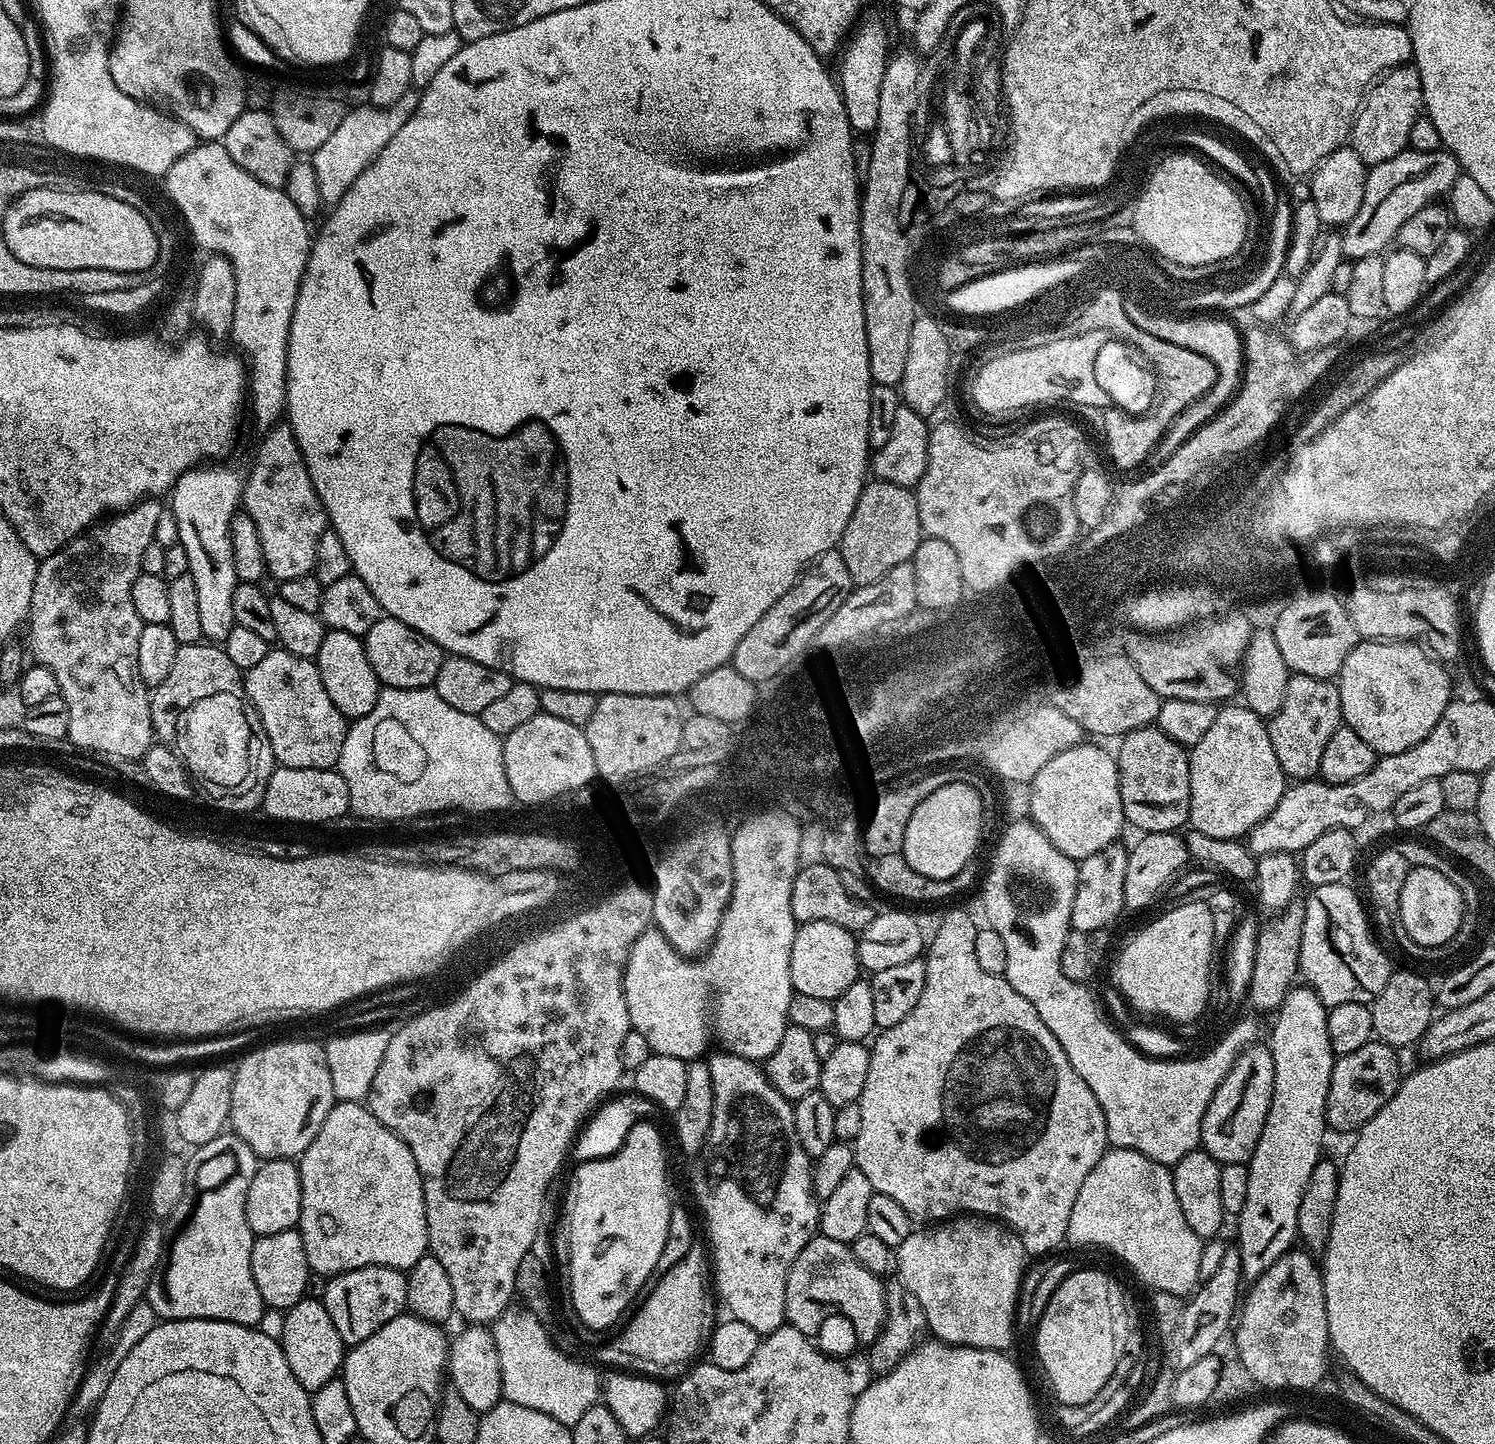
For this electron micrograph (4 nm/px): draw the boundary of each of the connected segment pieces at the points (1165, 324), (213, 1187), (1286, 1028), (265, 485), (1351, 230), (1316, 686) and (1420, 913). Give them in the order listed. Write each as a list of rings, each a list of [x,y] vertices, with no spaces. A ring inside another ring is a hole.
[[[1136,312],[1134,326],[1138,330],[1146,330],[1146,334],[1155,334],[1157,338],[1166,338],[1166,342],[1174,342],[1174,346],[1186,346],[1186,350],[1194,350],[1194,354],[1202,354],[1202,358],[1210,358],[1216,367],[1216,381],[1214,386],[1202,398],[1198,398],[1186,410],[1182,410],[1170,422],[1168,429],[1162,434],[1162,438],[1154,446],[1146,461],[1149,469],[1162,466],[1164,462],[1176,450],[1180,444],[1186,442],[1191,435],[1202,426],[1206,426],[1222,408],[1231,402],[1232,397],[1239,389],[1244,371],[1244,345],[1242,332],[1228,320],[1216,314],[1200,314],[1204,316],[1180,316],[1173,314],[1169,320],[1152,320],[1152,316],[1144,316],[1144,312]]]
[[[235,1134],[215,1136],[210,1142],[199,1145],[198,1153],[204,1159],[204,1197],[197,1199],[200,1204],[199,1212],[195,1214],[195,1220],[189,1225],[188,1232],[184,1233],[184,1236],[178,1237],[180,1239],[179,1244],[170,1244],[167,1256],[172,1259],[172,1267],[162,1272],[162,1277],[168,1282],[168,1291],[166,1291],[165,1297],[157,1296],[154,1299],[157,1317],[164,1320],[225,1320],[235,1324],[256,1326],[265,1312],[266,1305],[262,1302],[262,1294],[258,1294],[258,1286],[254,1286],[254,1274],[250,1270],[250,1250],[254,1237],[246,1222],[244,1207],[246,1206],[246,1190],[250,1190],[250,1182],[253,1180],[258,1167],[258,1158],[254,1154],[254,1150],[250,1150],[250,1146],[246,1146],[246,1142],[242,1142],[242,1138]]]
[[[1293,987],[1276,1009],[1274,1019],[1276,1021],[1272,1024],[1272,1041],[1267,1041],[1266,1044],[1274,1058],[1274,1094],[1270,1102],[1270,1114],[1266,1114],[1266,1126],[1262,1126],[1262,1138],[1258,1138],[1258,1146],[1247,1162],[1250,1183],[1246,1189],[1246,1202],[1238,1217],[1240,1225],[1236,1228],[1234,1240],[1242,1258],[1242,1274],[1248,1282],[1266,1274],[1266,1270],[1270,1270],[1270,1266],[1274,1266],[1274,1262],[1278,1262],[1282,1254],[1290,1251],[1295,1245],[1292,1243],[1297,1243],[1298,1206],[1302,1203],[1306,1182],[1310,1182],[1310,1174],[1314,1174],[1314,1166],[1322,1159],[1320,1147],[1324,1144],[1324,1132],[1326,1133],[1326,1098],[1334,1063],[1330,1034],[1326,1034],[1328,1009],[1313,988]]]
[[[277,422],[263,435],[248,476],[246,472],[242,508],[254,518],[254,526],[258,526],[267,575],[273,576],[276,582],[302,578],[309,575],[314,566],[318,538],[322,538],[329,527],[328,515],[314,490],[314,482],[310,482],[302,450],[290,425]]]
[[[1407,148],[1394,158],[1371,165],[1361,209],[1348,224],[1343,225],[1340,234],[1345,259],[1355,262],[1364,257],[1381,255],[1395,241],[1407,218],[1439,199],[1440,195],[1443,197],[1449,193],[1461,170],[1452,152],[1444,148],[1428,152]]]
[[[1289,675],[1286,698],[1282,698],[1282,706],[1267,721],[1270,746],[1274,746],[1274,754],[1278,754],[1278,766],[1282,766],[1285,777],[1296,782],[1313,779],[1319,773],[1322,750],[1326,750],[1326,742],[1330,742],[1334,730],[1341,727],[1341,724],[1340,690],[1332,680]]]
[[[1409,867],[1406,882],[1402,882],[1400,895],[1400,921],[1405,932],[1428,948],[1438,948],[1450,943],[1463,922],[1464,904],[1462,894],[1450,878],[1438,874],[1438,870]]]

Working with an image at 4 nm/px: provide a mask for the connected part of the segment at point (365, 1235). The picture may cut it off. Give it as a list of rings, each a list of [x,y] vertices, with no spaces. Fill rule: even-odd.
[[[341,1100],[333,1104],[330,1114],[326,1114],[326,1122],[322,1122],[314,1142],[310,1142],[304,1155],[299,1157],[298,1163],[302,1178],[302,1210],[300,1211],[298,1231],[302,1238],[302,1246],[306,1246],[306,1262],[311,1271],[331,1278],[339,1276],[342,1272],[349,1272],[355,1268],[365,1268],[371,1264],[407,1270],[413,1268],[418,1262],[418,1258],[422,1258],[428,1252],[424,1180],[414,1162],[414,1154],[410,1154],[406,1142],[402,1142],[391,1130],[382,1126],[382,1122],[378,1122],[378,1118],[374,1118],[372,1111],[363,1103],[355,1100]]]

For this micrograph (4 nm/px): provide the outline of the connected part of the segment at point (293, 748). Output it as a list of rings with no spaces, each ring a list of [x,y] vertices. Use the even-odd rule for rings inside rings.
[[[273,647],[262,662],[243,677],[244,695],[260,715],[266,738],[270,738],[277,765],[286,768],[332,768],[342,754],[349,721],[330,702],[315,659],[298,658],[284,648]]]

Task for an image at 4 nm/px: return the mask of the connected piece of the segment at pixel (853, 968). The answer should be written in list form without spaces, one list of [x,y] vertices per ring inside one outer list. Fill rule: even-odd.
[[[810,922],[797,927],[790,954],[790,974],[796,992],[810,994],[810,998],[836,1001],[861,975],[860,960],[856,957],[857,937],[842,926],[830,922]]]

